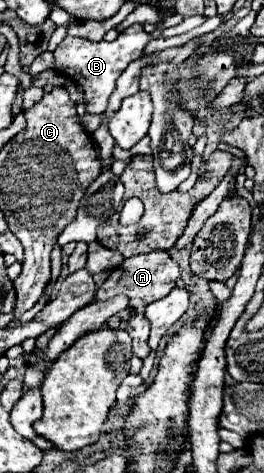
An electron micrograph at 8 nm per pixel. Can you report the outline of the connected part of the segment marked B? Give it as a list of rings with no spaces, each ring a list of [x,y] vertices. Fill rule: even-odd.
[[[131,25],[125,31],[119,33],[119,37],[113,43],[107,41],[87,41],[81,37],[65,37],[59,47],[55,49],[55,69],[65,73],[67,77],[73,77],[85,91],[83,103],[89,115],[101,115],[107,109],[109,97],[115,89],[115,81],[119,73],[135,59],[139,53],[143,53],[145,45],[151,41],[151,33],[143,29],[143,25]]]

